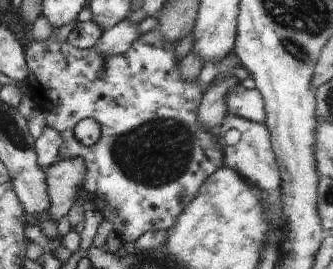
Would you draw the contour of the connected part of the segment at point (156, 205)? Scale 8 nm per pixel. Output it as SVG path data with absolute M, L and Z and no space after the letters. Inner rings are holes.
M154 29L151 32L147 32L147 34L142 34L138 40L133 42L132 48L129 48L127 52L117 56L107 56L107 54L101 54L99 50L75 48L67 41L59 42L57 40L57 31L54 30L54 33L47 40L32 43L24 52L29 72L24 81L30 90L33 101L42 109L47 126L43 135L36 140L34 145L35 154L37 154L37 164L45 170L45 168L60 160L82 159L85 164L85 176L83 176L85 180L81 184L81 188L89 194L89 200L101 212L105 220L111 222L114 229L114 238L118 244L135 243L140 236L149 231L170 231L173 228L173 224L175 224L175 220L177 220L177 216L183 212L183 208L187 204L191 204L191 200L197 196L201 184L204 184L211 174L224 167L222 143L218 141L217 133L205 130L199 124L199 120L197 120L197 108L201 104L201 98L203 98L203 94L206 92L206 87L205 85L197 84L196 81L185 82L181 78L179 62L177 62L178 58L175 56L175 46L177 44L178 42L165 42L163 36L157 32L157 29ZM85 118L93 118L102 129L101 138L93 146L83 146L73 134L75 126Z

